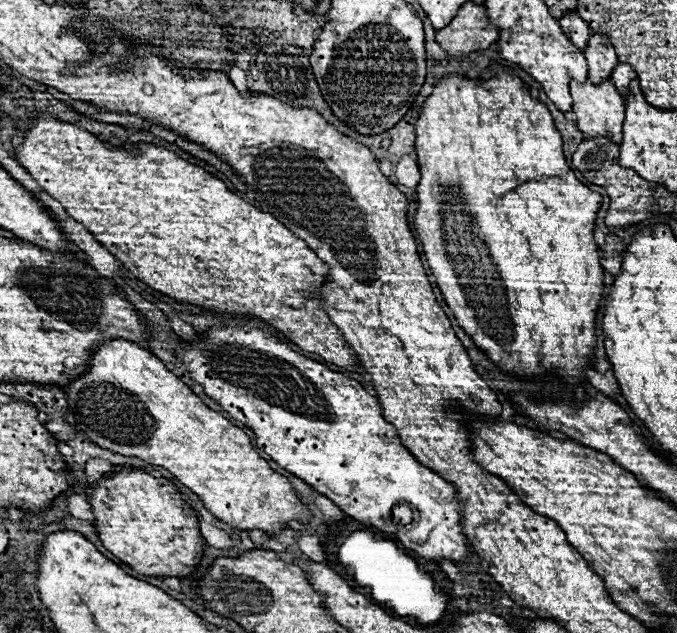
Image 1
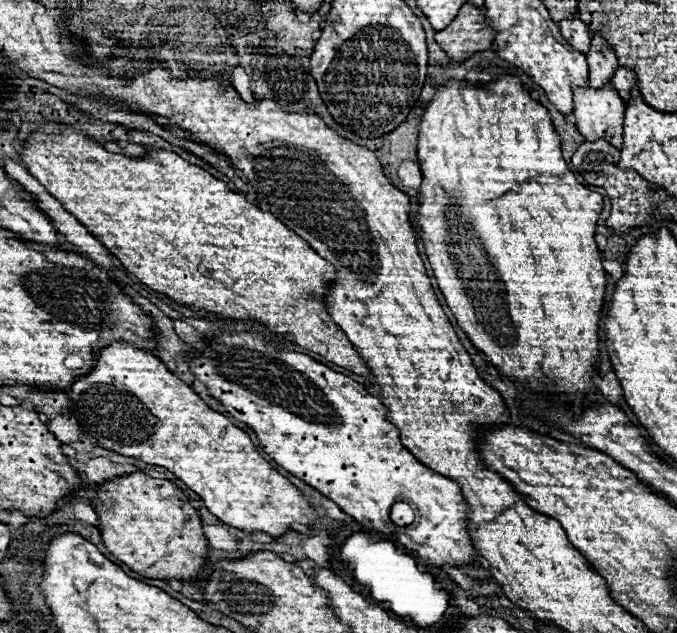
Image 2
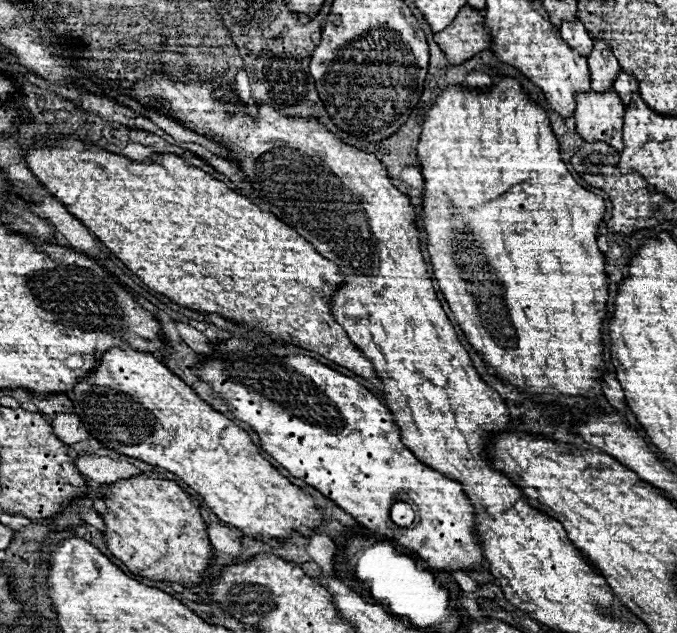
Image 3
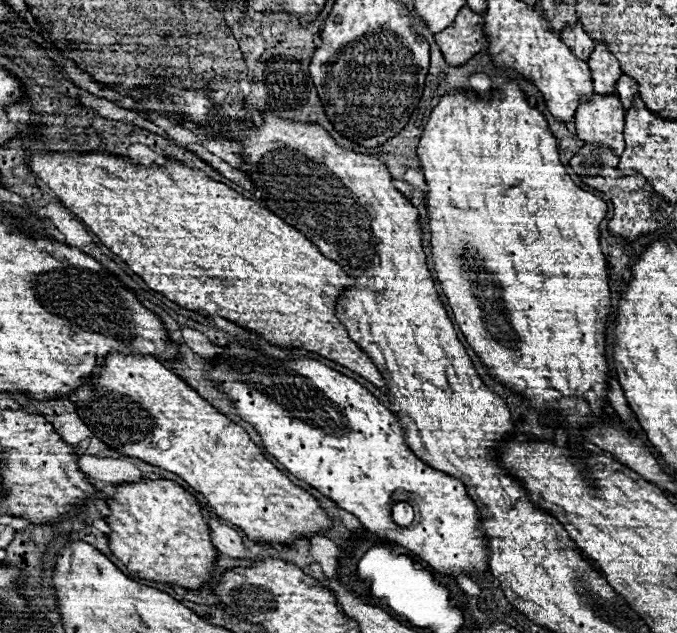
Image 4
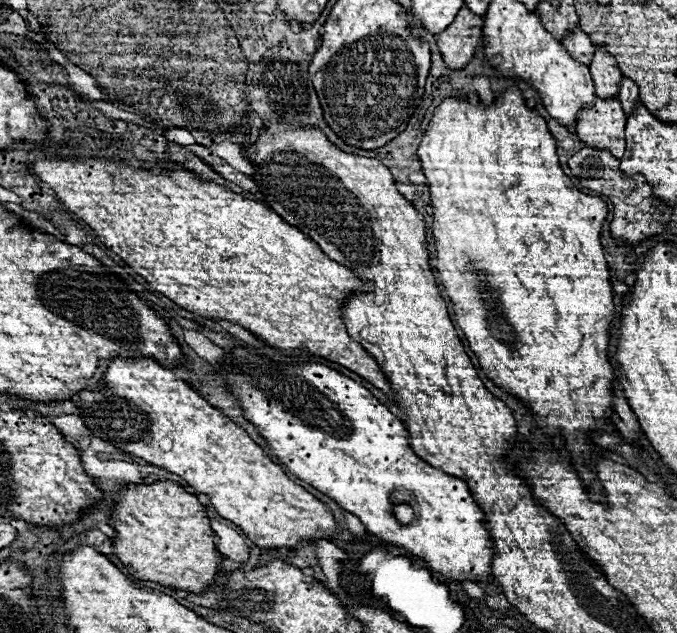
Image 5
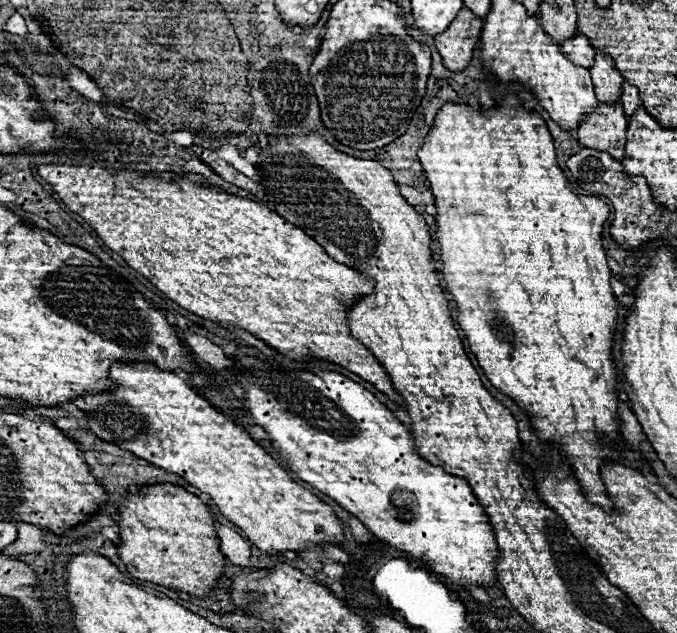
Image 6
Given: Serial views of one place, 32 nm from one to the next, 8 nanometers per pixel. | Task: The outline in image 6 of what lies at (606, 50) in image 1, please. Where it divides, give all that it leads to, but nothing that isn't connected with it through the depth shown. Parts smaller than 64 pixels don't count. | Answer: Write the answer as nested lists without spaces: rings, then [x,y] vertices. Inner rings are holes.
[[[598,50],[594,58],[594,66],[590,68],[594,88],[596,88],[596,98],[600,102],[618,102],[622,94],[622,82],[624,78],[618,74],[614,60]]]

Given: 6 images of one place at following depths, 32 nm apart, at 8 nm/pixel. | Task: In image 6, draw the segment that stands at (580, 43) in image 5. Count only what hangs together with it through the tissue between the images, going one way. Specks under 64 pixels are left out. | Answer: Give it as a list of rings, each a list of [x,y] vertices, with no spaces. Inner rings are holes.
[[[576,32],[572,38],[564,40],[562,52],[564,52],[574,64],[578,64],[578,66],[582,66],[582,68],[590,68],[590,66],[594,64],[594,56],[596,56],[596,48],[590,46],[590,40],[588,40],[584,34],[580,34],[580,32]]]

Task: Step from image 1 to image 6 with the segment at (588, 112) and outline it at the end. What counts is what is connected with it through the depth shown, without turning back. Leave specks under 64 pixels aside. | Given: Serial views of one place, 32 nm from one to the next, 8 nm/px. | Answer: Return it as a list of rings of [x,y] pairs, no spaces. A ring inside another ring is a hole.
[[[598,102],[594,112],[584,116],[584,122],[578,126],[578,142],[586,148],[602,150],[612,154],[612,158],[624,158],[626,144],[626,114],[622,114],[620,102],[604,104]]]

